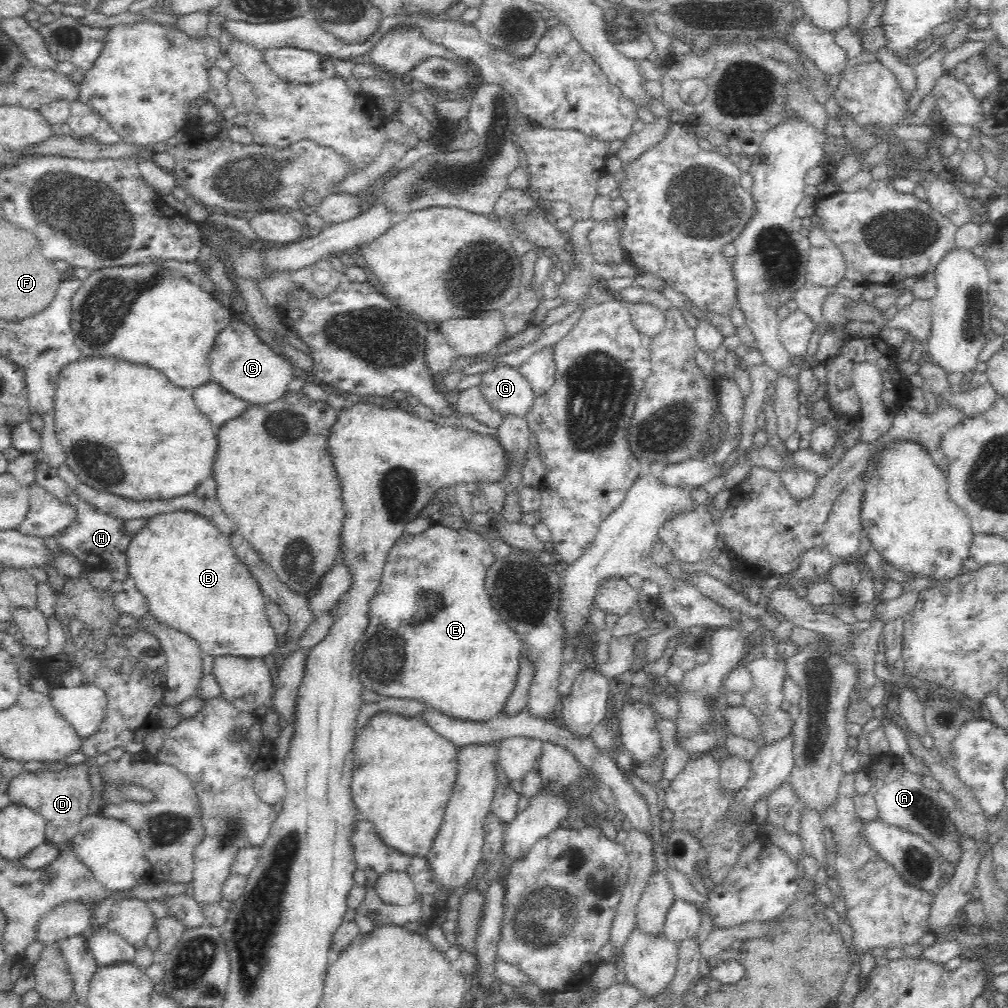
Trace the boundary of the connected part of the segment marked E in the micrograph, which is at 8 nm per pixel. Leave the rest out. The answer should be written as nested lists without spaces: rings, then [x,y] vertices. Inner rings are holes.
[[[432,522],[429,528],[419,534],[407,531],[394,542],[386,554],[386,560],[384,560],[384,566],[380,572],[380,578],[378,578],[378,587],[375,588],[374,595],[370,597],[370,602],[366,606],[366,628],[364,628],[362,636],[354,642],[354,648],[350,650],[350,672],[358,677],[364,692],[377,692],[384,697],[414,699],[426,707],[435,708],[442,714],[461,721],[483,723],[505,712],[509,698],[516,688],[524,656],[520,637],[500,620],[500,616],[494,612],[494,608],[490,604],[490,597],[484,590],[486,570],[494,560],[492,551],[488,541],[475,531],[470,531],[464,527],[449,528],[438,522]]]

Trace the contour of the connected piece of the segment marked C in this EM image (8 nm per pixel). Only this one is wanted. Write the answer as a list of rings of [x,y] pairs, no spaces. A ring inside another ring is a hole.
[[[240,321],[231,322],[218,336],[210,353],[212,381],[232,394],[243,398],[250,406],[266,406],[282,398],[294,380],[292,364],[268,340]]]

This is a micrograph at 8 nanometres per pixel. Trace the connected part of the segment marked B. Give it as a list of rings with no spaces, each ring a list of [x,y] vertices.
[[[178,511],[165,515],[156,515],[148,520],[145,527],[140,529],[134,540],[130,543],[127,550],[127,557],[129,558],[129,571],[131,577],[135,580],[136,589],[142,593],[146,600],[149,610],[152,614],[157,614],[164,622],[170,626],[177,628],[180,632],[189,634],[197,643],[200,652],[203,655],[210,654],[214,657],[244,657],[247,659],[263,659],[268,660],[272,658],[274,652],[278,650],[278,635],[275,628],[270,624],[268,613],[266,612],[266,597],[262,593],[261,587],[248,570],[241,562],[238,562],[230,541],[228,534],[222,532],[211,520],[200,516],[194,512]]]

